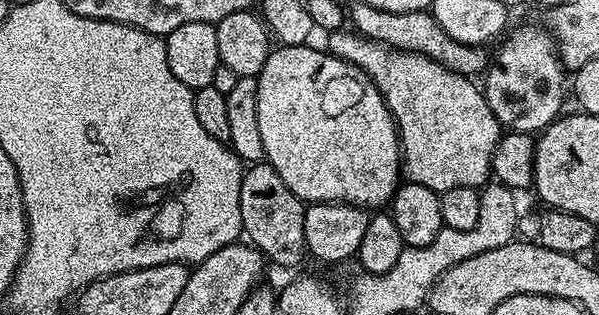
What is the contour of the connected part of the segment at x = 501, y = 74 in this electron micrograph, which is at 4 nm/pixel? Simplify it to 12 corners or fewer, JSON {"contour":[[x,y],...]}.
{"contour":[[549,31],[507,38],[482,91],[503,129],[559,117],[566,72]]}

